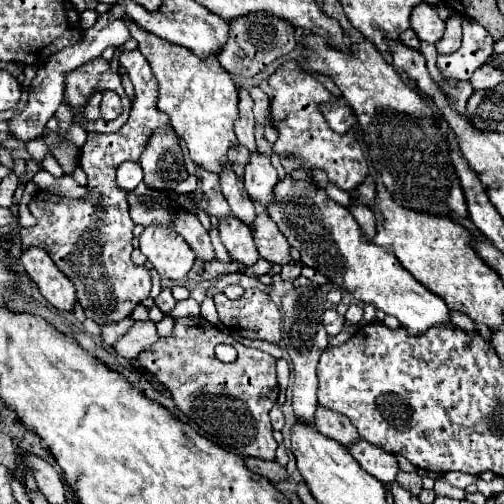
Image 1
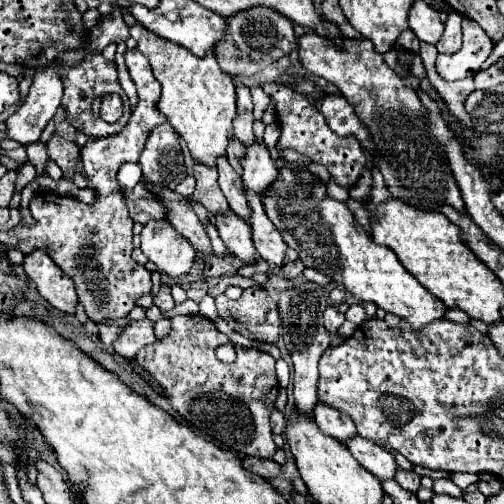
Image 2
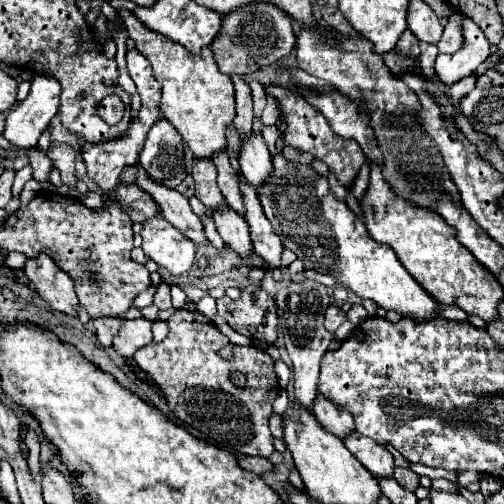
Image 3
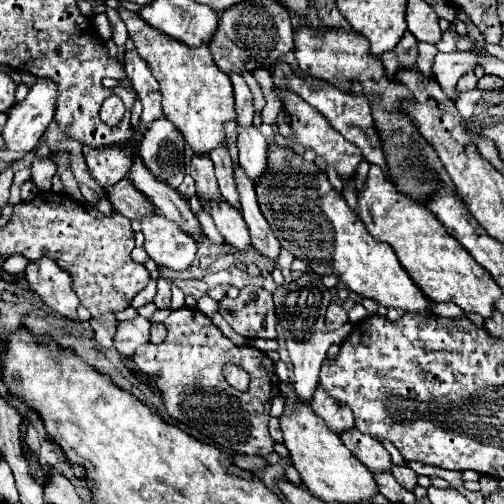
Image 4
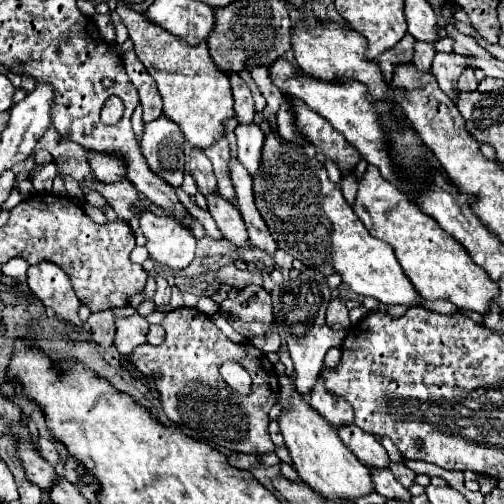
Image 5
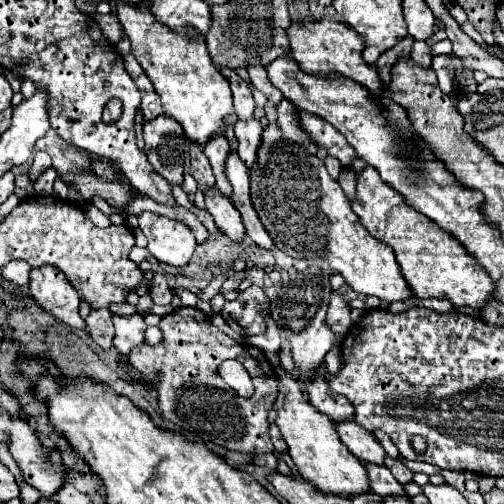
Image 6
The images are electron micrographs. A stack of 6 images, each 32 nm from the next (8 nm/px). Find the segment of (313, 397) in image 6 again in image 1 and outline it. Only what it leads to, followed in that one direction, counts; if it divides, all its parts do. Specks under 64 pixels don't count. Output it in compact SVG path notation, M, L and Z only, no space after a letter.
M318 408L314 424L316 424L316 430L320 434L324 434L326 438L336 440L346 450L350 450L352 444L356 444L360 440L360 436L358 436L356 428L352 426L352 422L346 416L338 414L338 412L330 412L330 410Z

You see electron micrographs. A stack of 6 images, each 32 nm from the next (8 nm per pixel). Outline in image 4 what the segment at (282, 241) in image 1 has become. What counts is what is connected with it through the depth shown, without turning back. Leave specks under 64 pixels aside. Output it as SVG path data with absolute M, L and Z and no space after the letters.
M240 166L234 168L234 176L236 176L236 184L238 184L240 202L242 202L242 216L244 216L246 224L248 224L248 230L250 230L250 240L252 240L254 248L264 258L278 264L280 240L276 240L272 228L268 228L268 222L260 214L260 206L258 206L256 192L254 192L254 182L246 178L246 174L244 174L244 170Z

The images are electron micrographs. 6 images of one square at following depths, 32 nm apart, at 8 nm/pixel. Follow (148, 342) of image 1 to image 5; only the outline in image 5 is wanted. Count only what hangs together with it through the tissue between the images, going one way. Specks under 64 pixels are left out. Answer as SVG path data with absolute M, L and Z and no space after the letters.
M134 314L124 320L116 320L116 338L114 346L118 348L120 354L130 356L132 350L140 344L146 344L146 334L148 334L148 322L146 318Z

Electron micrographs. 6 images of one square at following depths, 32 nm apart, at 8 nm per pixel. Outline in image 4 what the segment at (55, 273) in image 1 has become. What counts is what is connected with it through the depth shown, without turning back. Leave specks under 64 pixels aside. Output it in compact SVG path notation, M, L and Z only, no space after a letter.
M40 258L36 262L28 262L26 266L26 280L30 282L30 288L60 316L66 318L78 318L76 308L80 306L80 300L76 292L72 290L70 276L58 268L54 260Z

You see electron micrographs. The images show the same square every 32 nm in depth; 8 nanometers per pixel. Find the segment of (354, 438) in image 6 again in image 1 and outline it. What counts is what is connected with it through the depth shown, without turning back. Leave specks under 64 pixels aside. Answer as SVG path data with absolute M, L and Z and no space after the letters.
M360 440L358 444L354 444L350 454L356 458L356 462L368 474L372 474L374 478L378 478L382 484L396 482L396 472L400 470L396 456L392 456L392 454L380 450L378 446L372 446L372 444L364 442L364 440Z

